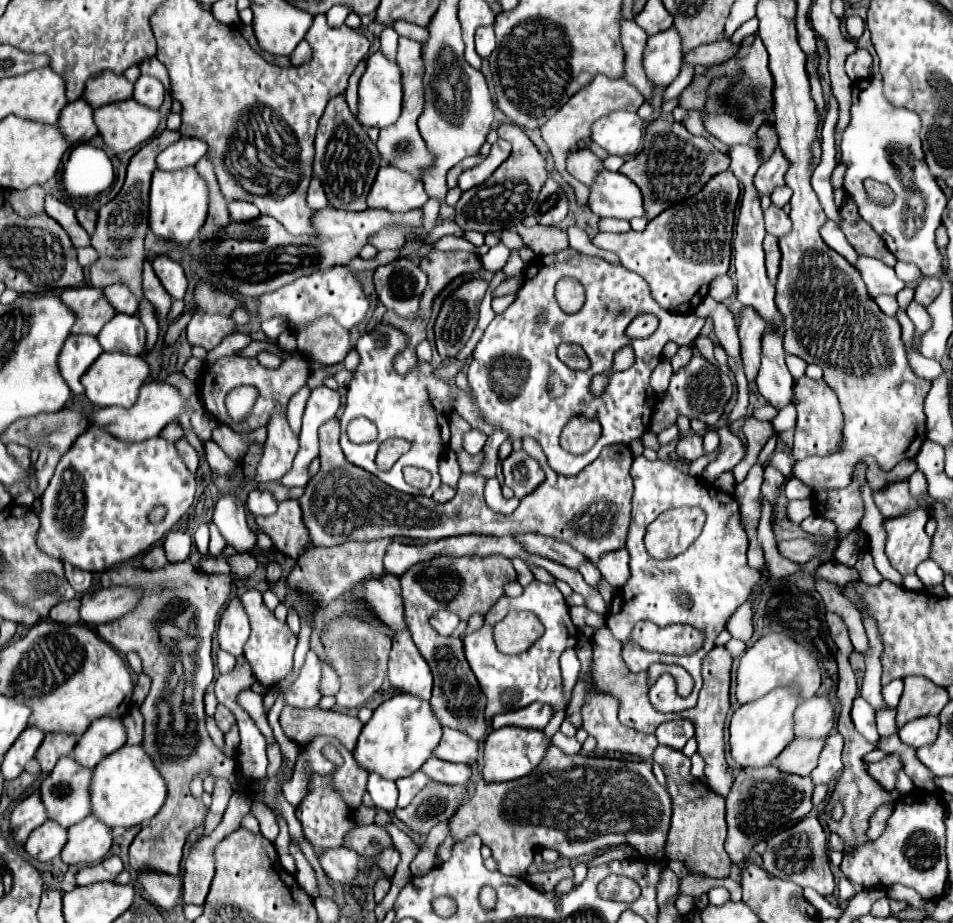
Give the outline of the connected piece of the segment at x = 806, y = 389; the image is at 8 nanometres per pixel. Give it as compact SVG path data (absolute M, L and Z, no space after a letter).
M802 376L796 380L796 408L798 408L798 422L792 446L792 455L796 460L808 456L828 456L840 448L840 426L842 426L842 412L836 400L836 394L824 384L824 380L810 380Z

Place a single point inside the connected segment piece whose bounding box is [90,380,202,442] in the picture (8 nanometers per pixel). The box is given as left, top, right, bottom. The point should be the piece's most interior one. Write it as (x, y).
(159, 404)

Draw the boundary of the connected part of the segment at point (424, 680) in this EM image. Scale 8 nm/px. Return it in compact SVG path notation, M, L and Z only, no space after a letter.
M408 628L394 634L388 668L390 668L388 678L394 688L398 688L400 692L414 694L422 700L430 700L432 672L424 656L420 656Z

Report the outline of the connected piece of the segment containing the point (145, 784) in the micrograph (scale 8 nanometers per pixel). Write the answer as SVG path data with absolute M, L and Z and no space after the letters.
M142 744L124 746L114 754L106 756L94 768L90 792L92 814L112 828L116 826L130 828L136 824L146 824L150 818L158 814L168 796L164 778L160 776L154 760L150 760L148 752L144 752Z

